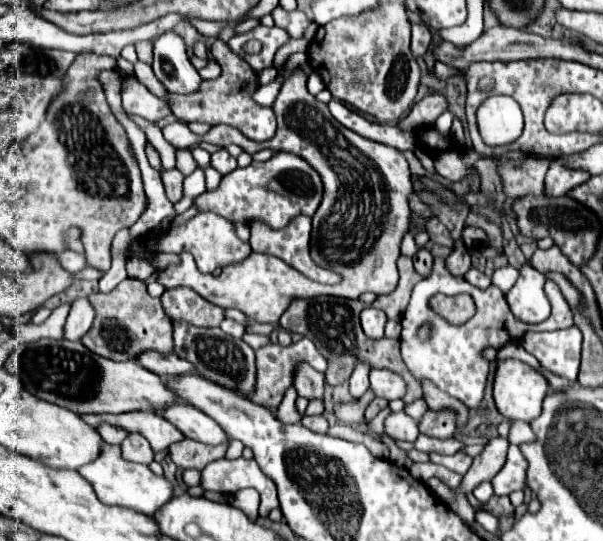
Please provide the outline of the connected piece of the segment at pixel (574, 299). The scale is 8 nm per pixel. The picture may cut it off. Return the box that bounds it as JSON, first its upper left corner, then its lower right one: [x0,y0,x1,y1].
[550,274,578,310]

